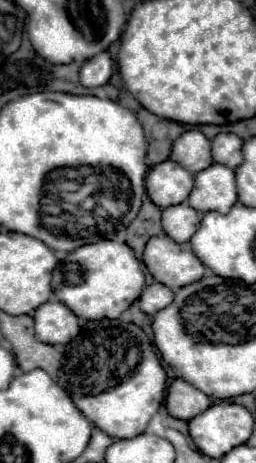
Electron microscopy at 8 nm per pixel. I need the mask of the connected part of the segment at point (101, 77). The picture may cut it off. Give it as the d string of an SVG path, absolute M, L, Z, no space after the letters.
M104 51L104 53L98 53L96 57L88 59L82 65L82 69L80 69L80 83L84 87L100 87L100 85L108 83L110 75L112 75L112 59Z

